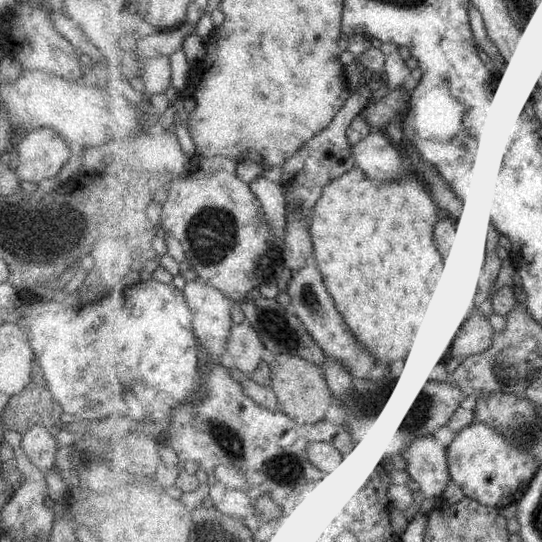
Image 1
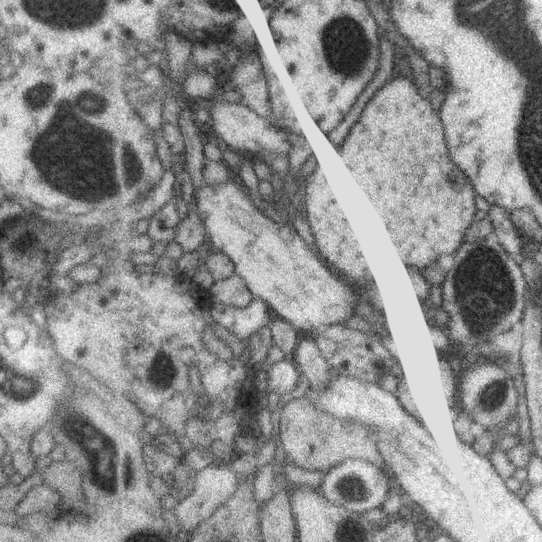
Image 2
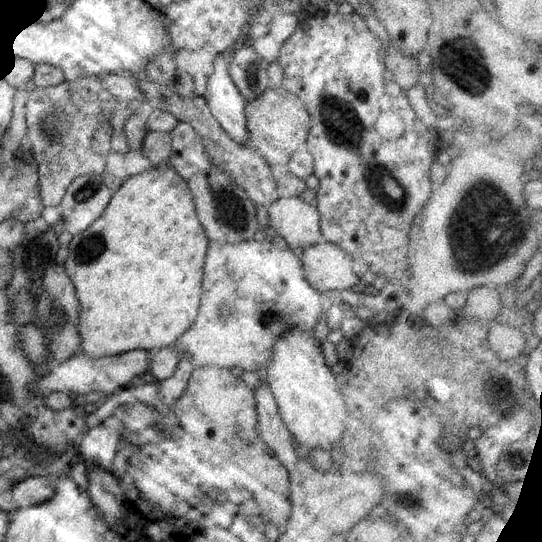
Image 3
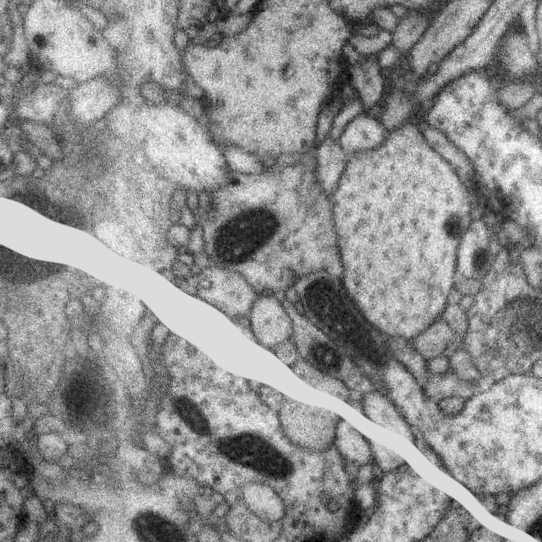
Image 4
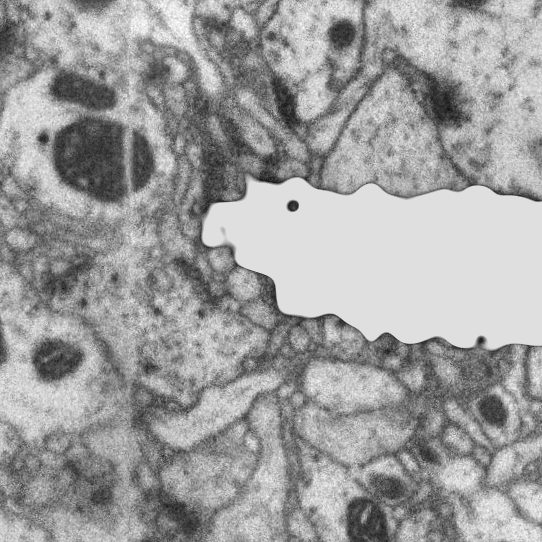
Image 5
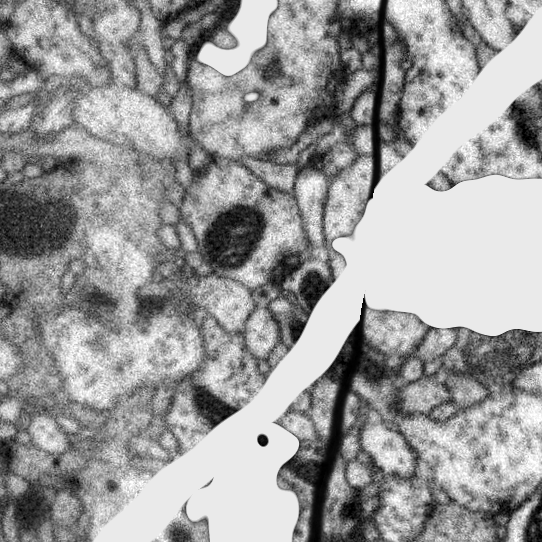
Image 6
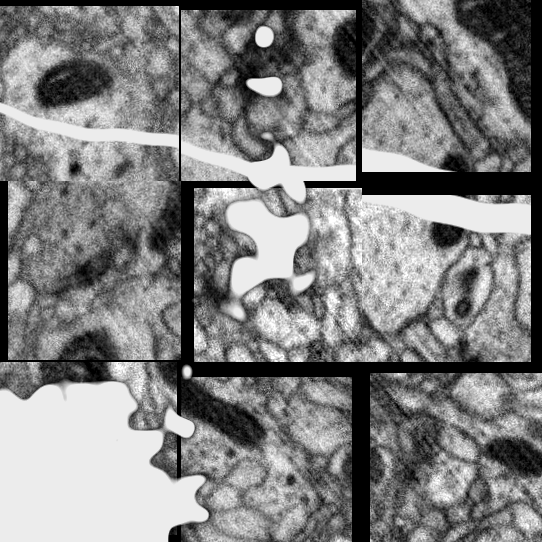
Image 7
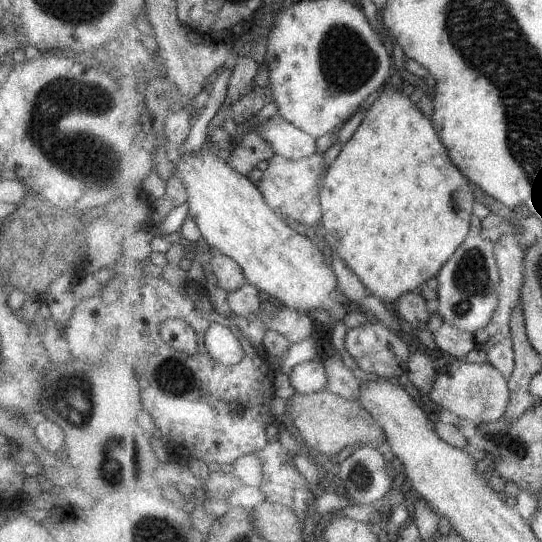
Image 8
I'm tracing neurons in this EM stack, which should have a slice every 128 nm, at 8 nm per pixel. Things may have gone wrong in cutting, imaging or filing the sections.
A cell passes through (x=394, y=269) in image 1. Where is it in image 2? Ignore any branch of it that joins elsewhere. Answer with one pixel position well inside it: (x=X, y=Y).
(x=400, y=199)

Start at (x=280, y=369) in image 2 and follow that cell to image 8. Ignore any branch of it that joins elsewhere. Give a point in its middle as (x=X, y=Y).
(x=310, y=377)

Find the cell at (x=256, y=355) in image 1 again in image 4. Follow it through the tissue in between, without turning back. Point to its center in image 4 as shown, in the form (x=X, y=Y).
(x=271, y=323)

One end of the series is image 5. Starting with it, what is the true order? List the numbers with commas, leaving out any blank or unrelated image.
5, 2, 8, 7, 3, 4, 6, 1

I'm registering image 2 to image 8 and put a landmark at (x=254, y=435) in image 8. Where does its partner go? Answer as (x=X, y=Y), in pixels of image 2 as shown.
(x=243, y=439)

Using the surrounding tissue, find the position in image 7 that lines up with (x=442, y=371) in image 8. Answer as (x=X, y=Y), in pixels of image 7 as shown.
(x=454, y=381)

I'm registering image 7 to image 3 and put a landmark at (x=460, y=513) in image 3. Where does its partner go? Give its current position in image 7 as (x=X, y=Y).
(x=18, y=91)

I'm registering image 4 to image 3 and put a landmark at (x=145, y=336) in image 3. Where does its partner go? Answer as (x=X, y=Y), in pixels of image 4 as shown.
(x=373, y=150)

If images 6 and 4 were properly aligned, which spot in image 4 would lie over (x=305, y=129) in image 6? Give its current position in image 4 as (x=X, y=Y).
(x=315, y=128)

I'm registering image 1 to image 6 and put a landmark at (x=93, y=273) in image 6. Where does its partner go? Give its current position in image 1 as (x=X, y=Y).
(x=93, y=281)

